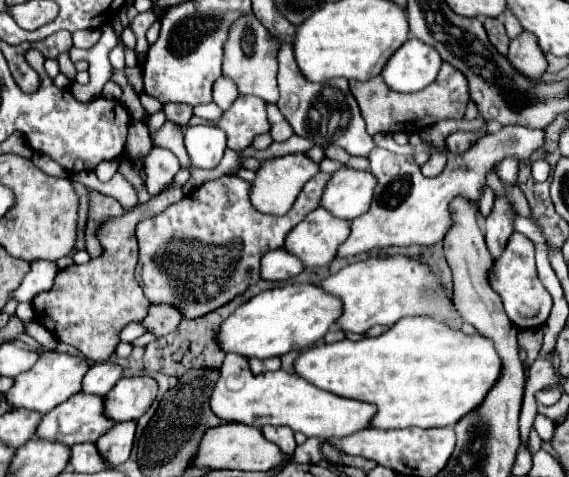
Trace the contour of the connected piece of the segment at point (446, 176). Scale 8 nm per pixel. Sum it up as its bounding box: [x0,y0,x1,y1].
[336,125,544,259]

